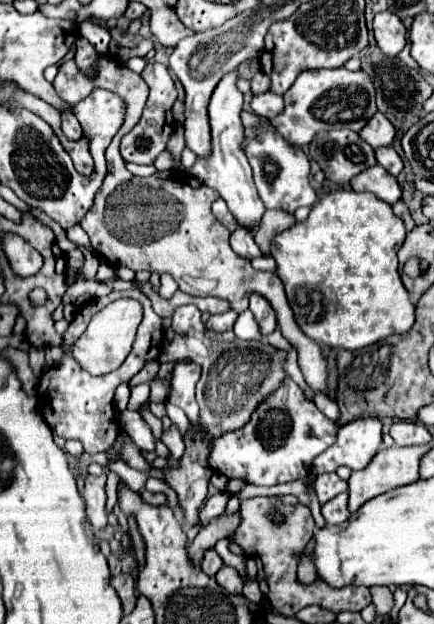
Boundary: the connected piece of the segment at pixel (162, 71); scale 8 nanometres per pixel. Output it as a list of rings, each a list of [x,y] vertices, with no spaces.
[[[147,63],[147,67],[141,73],[141,77],[149,85],[149,99],[147,99],[147,105],[145,105],[141,121],[121,139],[121,157],[127,163],[151,165],[155,161],[155,157],[167,147],[169,135],[173,133],[173,121],[169,121],[169,119],[173,119],[171,105],[177,99],[177,89],[173,85],[173,79],[171,79],[167,67],[161,65],[161,63]]]

